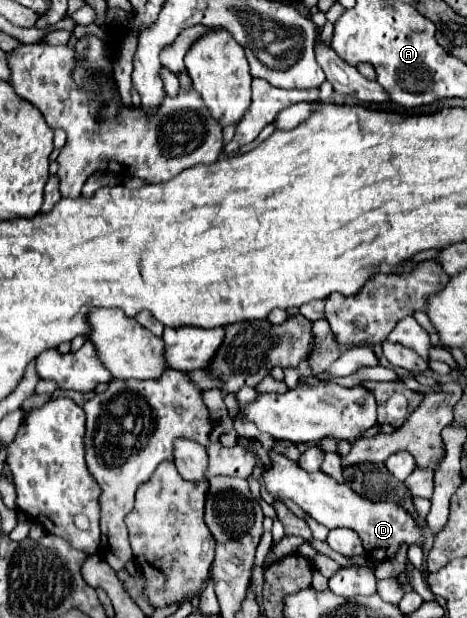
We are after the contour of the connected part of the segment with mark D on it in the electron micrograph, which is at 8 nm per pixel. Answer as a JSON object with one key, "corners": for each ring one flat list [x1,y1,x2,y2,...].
{"corners":[[270,450,270,466,262,468,262,484,276,500,292,500,304,512,308,512,316,522,324,524,326,528,350,528,360,534,366,554,372,560,392,560,398,552,402,542,422,544,422,530,418,528,416,520,398,504,394,502,370,502,356,492,352,492,346,484,338,484,332,476,324,472,306,472,296,460]]}

